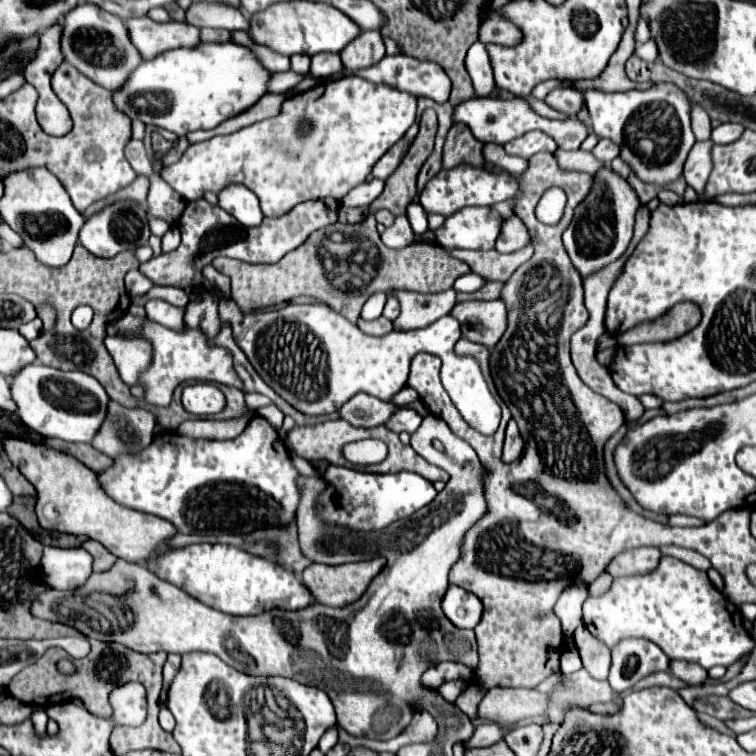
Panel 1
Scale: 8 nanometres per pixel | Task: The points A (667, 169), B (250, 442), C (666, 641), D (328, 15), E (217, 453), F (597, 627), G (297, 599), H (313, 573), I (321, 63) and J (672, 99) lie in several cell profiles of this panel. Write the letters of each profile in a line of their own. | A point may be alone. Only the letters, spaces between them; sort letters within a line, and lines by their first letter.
A J
B E
C F
D
G
H
I

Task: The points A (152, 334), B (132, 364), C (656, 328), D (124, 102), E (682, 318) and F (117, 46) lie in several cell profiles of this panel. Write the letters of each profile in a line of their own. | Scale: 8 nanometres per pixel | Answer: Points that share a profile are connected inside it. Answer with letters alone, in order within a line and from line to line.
A
B
C E
D
F

